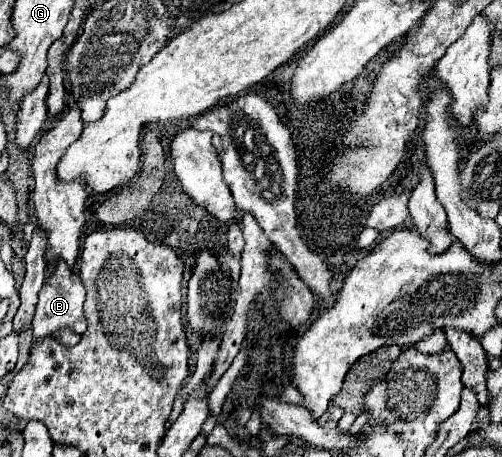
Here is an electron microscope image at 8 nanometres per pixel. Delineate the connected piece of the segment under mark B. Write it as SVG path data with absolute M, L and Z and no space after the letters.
M57 258L53 264L53 270L47 270L43 290L39 292L39 302L33 318L33 340L53 334L55 330L61 330L61 328L71 328L75 334L83 334L83 330L87 328L83 302L85 302L85 288L79 276L65 262L61 262L61 258Z

